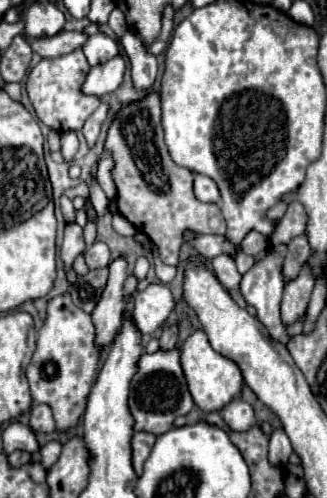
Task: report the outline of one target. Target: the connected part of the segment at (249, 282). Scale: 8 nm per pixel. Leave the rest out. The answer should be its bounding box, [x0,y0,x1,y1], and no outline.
[240,245,292,345]

